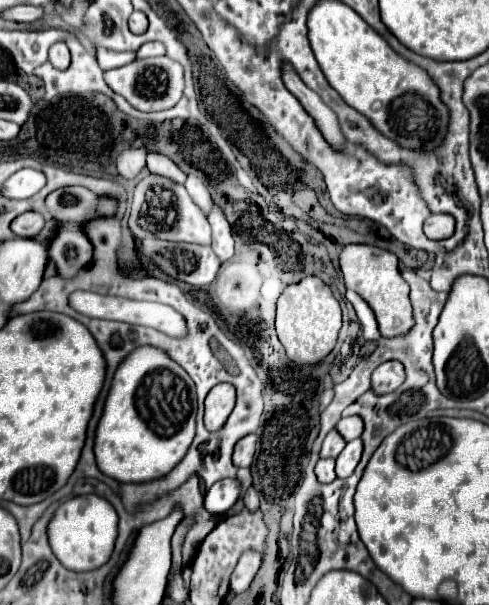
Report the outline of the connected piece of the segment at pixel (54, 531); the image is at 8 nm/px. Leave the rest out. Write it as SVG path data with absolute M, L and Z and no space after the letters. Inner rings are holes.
M98 494L76 496L66 500L64 504L58 506L48 524L48 542L52 552L56 554L56 558L64 568L76 572L94 570L100 568L104 562L108 562L116 536L118 536L118 514L114 506Z

